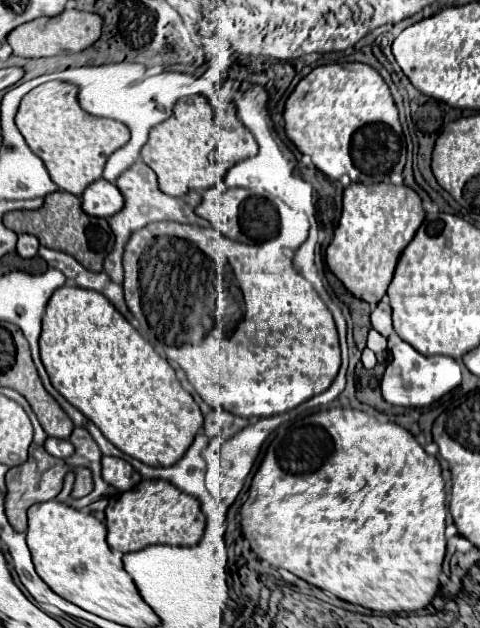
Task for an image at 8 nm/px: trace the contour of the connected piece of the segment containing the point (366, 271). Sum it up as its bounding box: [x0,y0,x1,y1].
[325,183,425,307]

